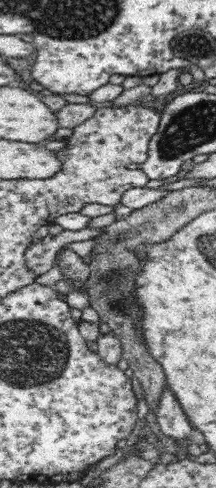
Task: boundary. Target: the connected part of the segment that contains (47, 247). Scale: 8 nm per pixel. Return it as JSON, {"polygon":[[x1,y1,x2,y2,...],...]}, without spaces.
{"polygon":[[80,229,77,231,63,231,54,238,45,237,39,243,30,245,24,254,24,261,28,265,28,269,36,276,40,276,48,272,54,264,56,252,68,242,84,242,98,236,98,229]]}

